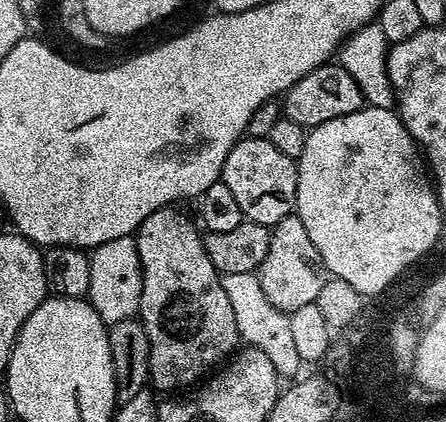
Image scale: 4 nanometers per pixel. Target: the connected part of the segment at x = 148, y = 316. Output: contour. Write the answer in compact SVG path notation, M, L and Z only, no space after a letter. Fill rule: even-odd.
M165 206L151 212L135 235L141 261L139 321L149 341L149 382L157 392L181 392L192 382L200 383L239 346L235 312L223 292L222 275L207 256L202 231L192 217L177 210Z

